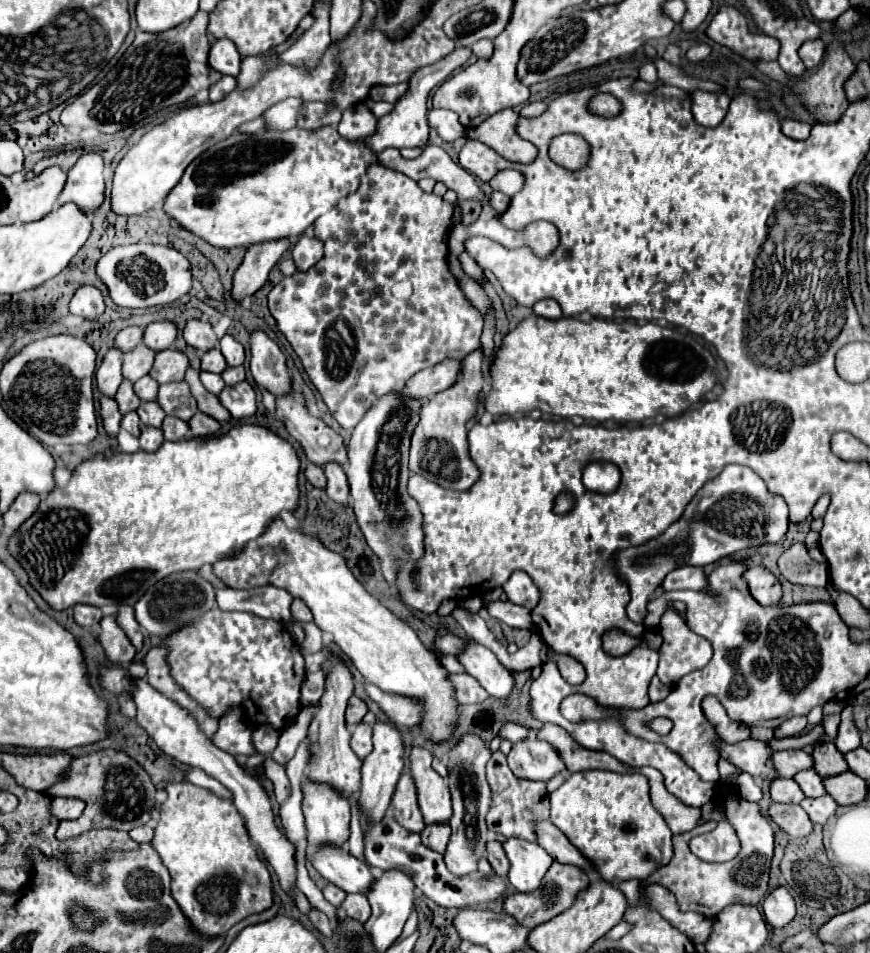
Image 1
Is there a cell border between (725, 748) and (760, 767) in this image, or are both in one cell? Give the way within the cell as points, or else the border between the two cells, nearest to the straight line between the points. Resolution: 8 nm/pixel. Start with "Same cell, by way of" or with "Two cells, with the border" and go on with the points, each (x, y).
Same cell, by way of (743, 757)

